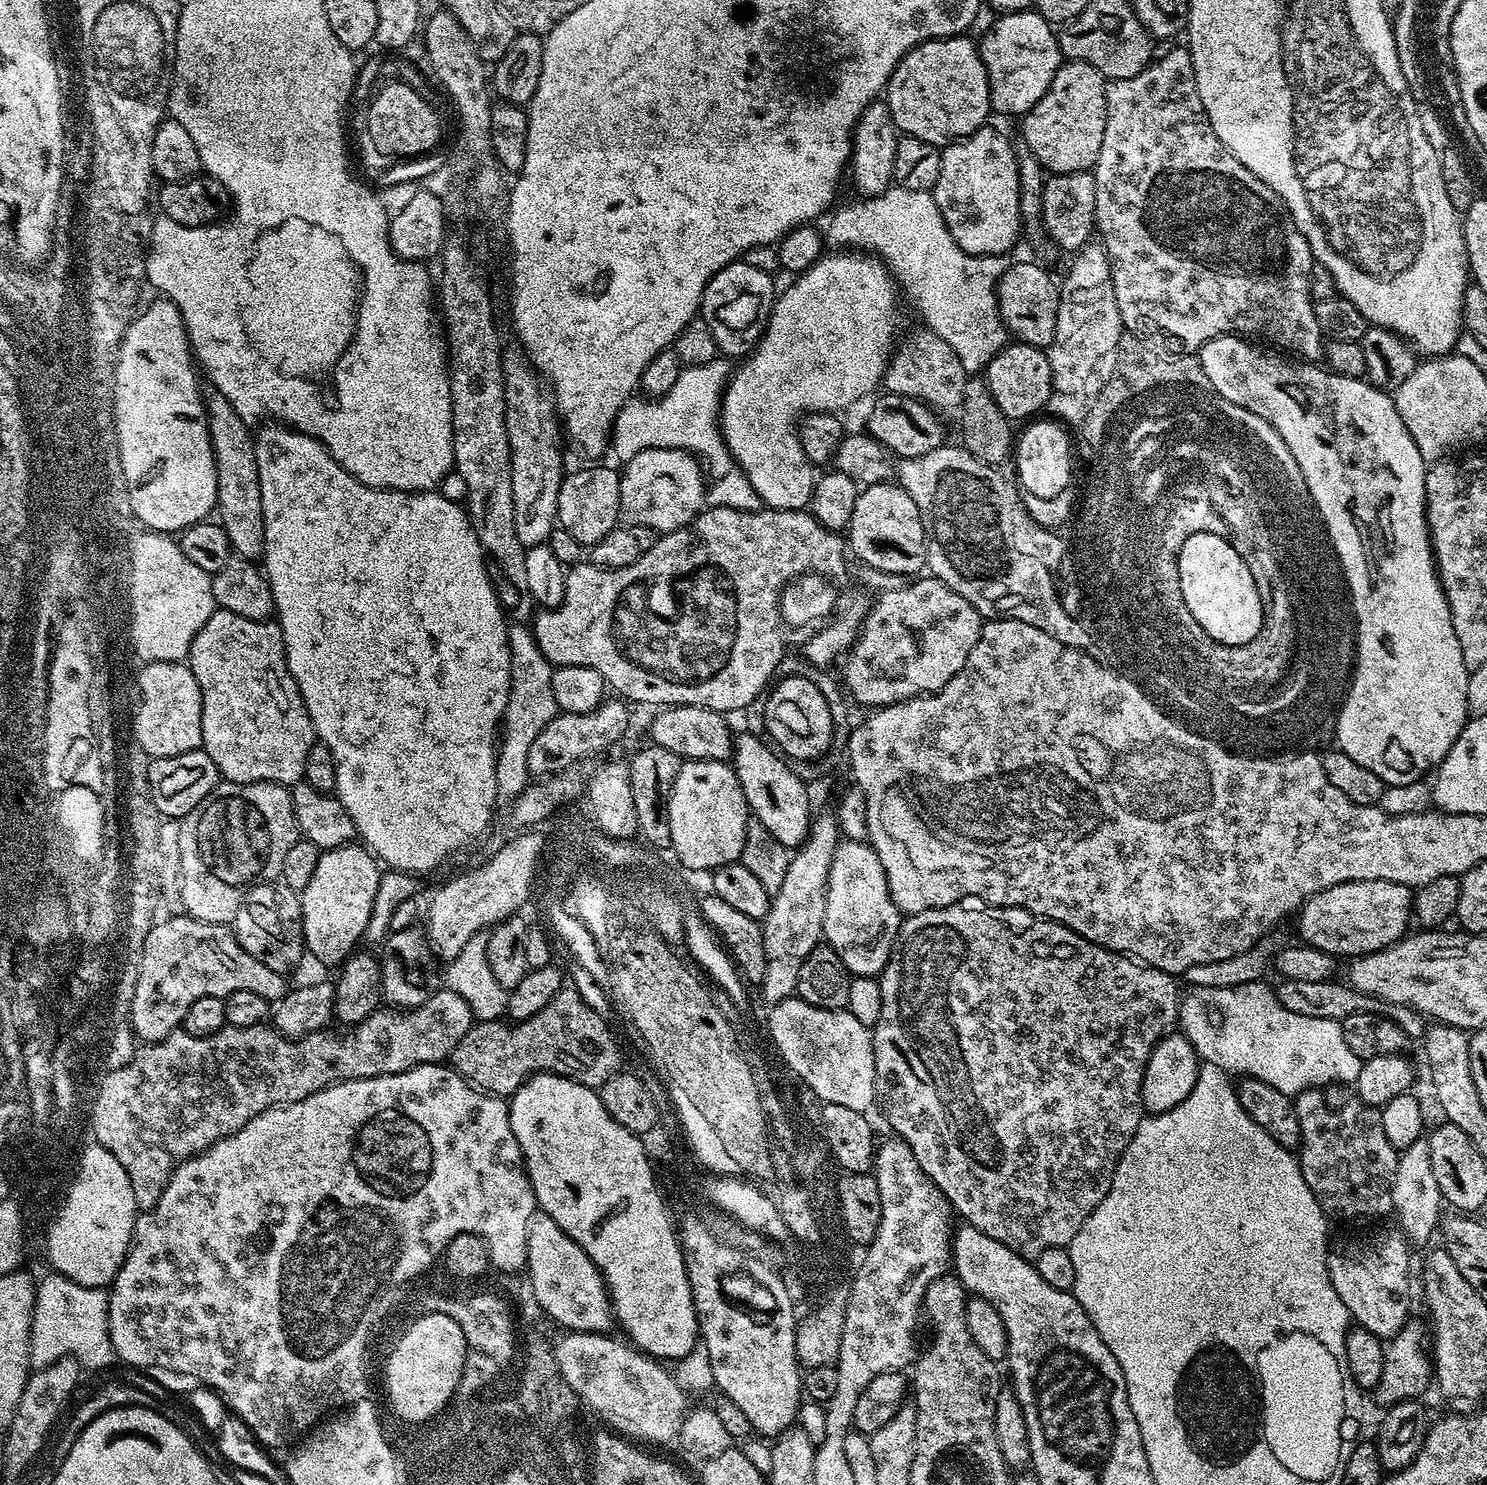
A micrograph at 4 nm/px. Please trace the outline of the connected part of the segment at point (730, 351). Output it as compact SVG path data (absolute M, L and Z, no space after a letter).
M737 262L715 272L704 287L699 315L706 326L710 326L710 334L714 334L716 347L725 357L747 357L760 343L774 303L771 279L773 277L762 269Z

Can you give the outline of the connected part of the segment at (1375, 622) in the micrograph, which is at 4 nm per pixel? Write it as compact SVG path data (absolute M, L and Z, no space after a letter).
M1235 334L1219 336L1210 342L1206 342L1198 355L1202 369L1210 379L1216 380L1217 388L1224 391L1224 396L1232 396L1242 404L1248 404L1248 409L1260 412L1271 418L1278 434L1282 434L1284 440L1288 440L1288 448L1299 461L1299 467L1303 469L1301 476L1307 479L1311 489L1310 498L1316 504L1316 510L1320 512L1330 535L1335 539L1336 548L1341 548L1340 556L1344 556L1344 568L1346 579L1352 580L1352 598L1358 611L1360 611L1360 676L1354 678L1354 691L1350 707L1336 717L1336 730L1334 740L1339 751L1344 752L1354 762L1366 766L1366 770L1374 770L1378 778L1389 784L1412 784L1416 780L1427 777L1446 758L1450 746L1458 738L1458 734L1464 728L1470 713L1466 706L1466 686L1470 669L1464 665L1462 658L1462 646L1454 634L1452 615L1448 609L1448 599L1444 597L1444 589L1440 587L1440 577L1436 574L1436 565L1432 559L1432 545L1428 538L1428 521L1424 518L1424 474L1426 461L1418 454L1418 448L1410 438L1391 395L1387 391L1374 388L1371 384L1360 378L1351 376L1337 376L1323 367L1312 362L1297 362L1292 358L1280 356L1267 356L1260 348L1255 348L1255 343L1241 338Z

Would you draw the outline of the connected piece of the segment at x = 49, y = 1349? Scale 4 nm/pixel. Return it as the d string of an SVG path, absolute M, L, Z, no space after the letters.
M57 1272L39 1281L30 1330L30 1362L35 1369L46 1368L64 1357L72 1357L83 1369L102 1370L116 1360L109 1336L109 1295L105 1289L84 1287Z

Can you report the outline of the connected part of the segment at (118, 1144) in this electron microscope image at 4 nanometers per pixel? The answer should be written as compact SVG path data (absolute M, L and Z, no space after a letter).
M436 990L424 1004L418 1005L416 1008L388 1010L390 1012L384 1011L377 1010L374 1014L370 1014L370 1018L366 1018L361 1024L355 1025L351 1030L344 1030L341 1036L336 1032L332 1032L333 1030L325 1030L289 1038L276 1031L275 1027L265 1026L264 1024L250 1026L249 1028L230 1028L225 1026L222 1030L218 1030L209 1036L195 1036L183 1030L171 1032L169 1036L162 1038L157 1044L145 1043L143 1045L144 1049L141 1047L128 1064L107 1073L106 1076L108 1077L101 1082L100 1089L96 1092L96 1101L92 1104L90 1132L96 1135L93 1136L95 1143L101 1144L106 1150L110 1150L110 1154L114 1154L114 1158L118 1158L118 1162L126 1170L126 1178L130 1178L130 1186L134 1190L134 1202L137 1209L141 1213L149 1212L158 1202L158 1198L164 1192L165 1186L168 1185L168 1180L180 1165L192 1159L193 1156L198 1156L200 1153L207 1151L208 1148L213 1148L215 1144L219 1143L220 1140L225 1140L227 1136L233 1136L238 1130L242 1130L250 1121L258 1118L264 1112L269 1112L271 1108L282 1108L285 1104L302 1102L306 1098L313 1096L315 1092L321 1092L324 1088L328 1088L332 1084L338 1084L342 1080L393 1076L399 1072L416 1068L420 1064L439 1064L447 1061L455 1050L456 1043L472 1029L474 1023L472 1008L458 993L449 990L443 990L443 992L442 990Z

